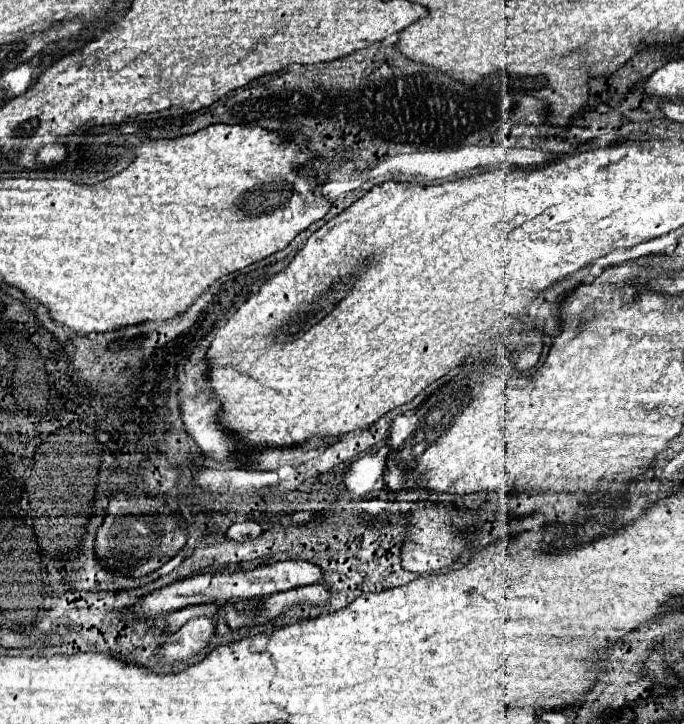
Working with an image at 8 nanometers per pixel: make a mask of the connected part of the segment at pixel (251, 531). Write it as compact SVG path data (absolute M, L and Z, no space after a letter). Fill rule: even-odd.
M243 521L243 523L233 523L227 529L227 537L233 541L247 541L251 537L261 535L261 531L263 531L263 527L257 521Z

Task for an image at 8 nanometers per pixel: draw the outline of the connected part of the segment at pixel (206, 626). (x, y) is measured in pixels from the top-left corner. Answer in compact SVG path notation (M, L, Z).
M199 617L199 619L187 621L161 647L161 659L167 663L179 663L179 661L193 657L195 653L199 653L201 649L207 647L207 641L211 639L213 631L215 631L213 619Z

